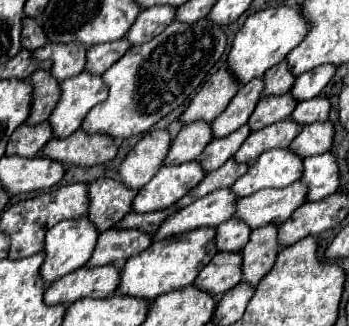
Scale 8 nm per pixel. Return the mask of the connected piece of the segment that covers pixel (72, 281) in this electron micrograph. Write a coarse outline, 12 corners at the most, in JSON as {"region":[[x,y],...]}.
{"region":[[116,265],[82,267],[50,283],[48,305],[116,291]]}

